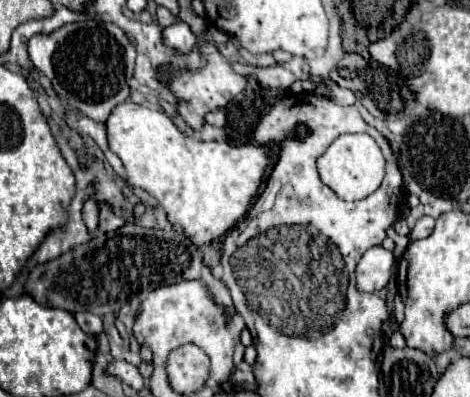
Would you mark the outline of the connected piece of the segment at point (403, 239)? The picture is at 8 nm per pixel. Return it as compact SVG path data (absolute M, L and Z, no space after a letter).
M392 224L390 228L388 228L388 232L386 232L386 234L388 234L388 236L390 236L390 238L392 238L396 244L393 250L395 258L401 258L410 242L410 239L408 238L408 236L400 236L396 234L396 232L394 232L394 224Z

